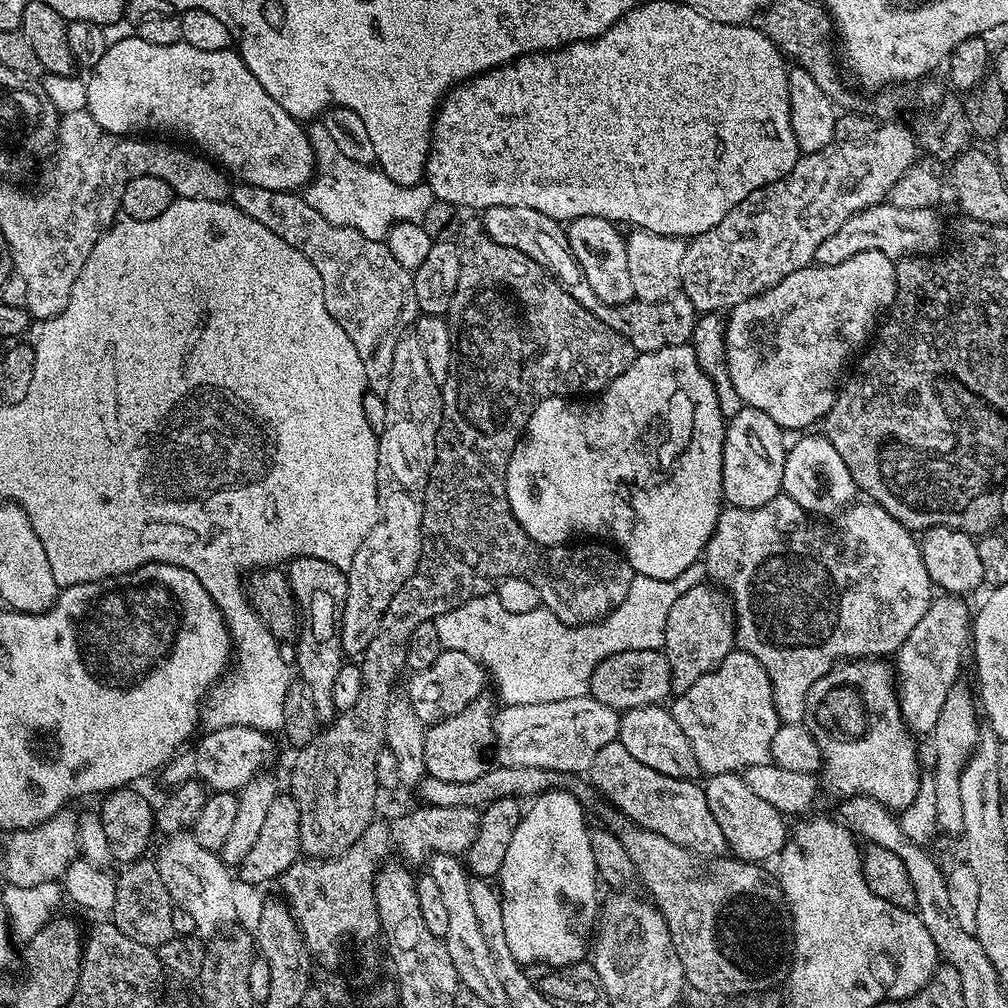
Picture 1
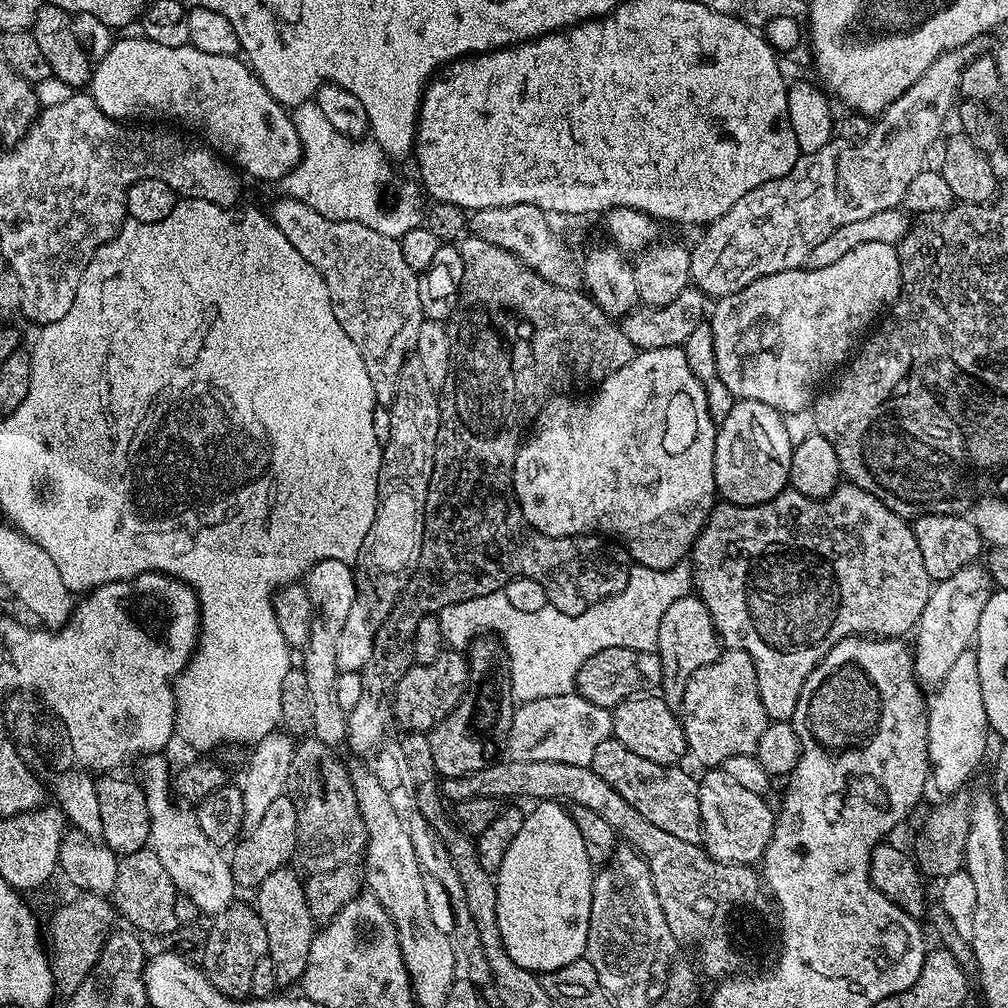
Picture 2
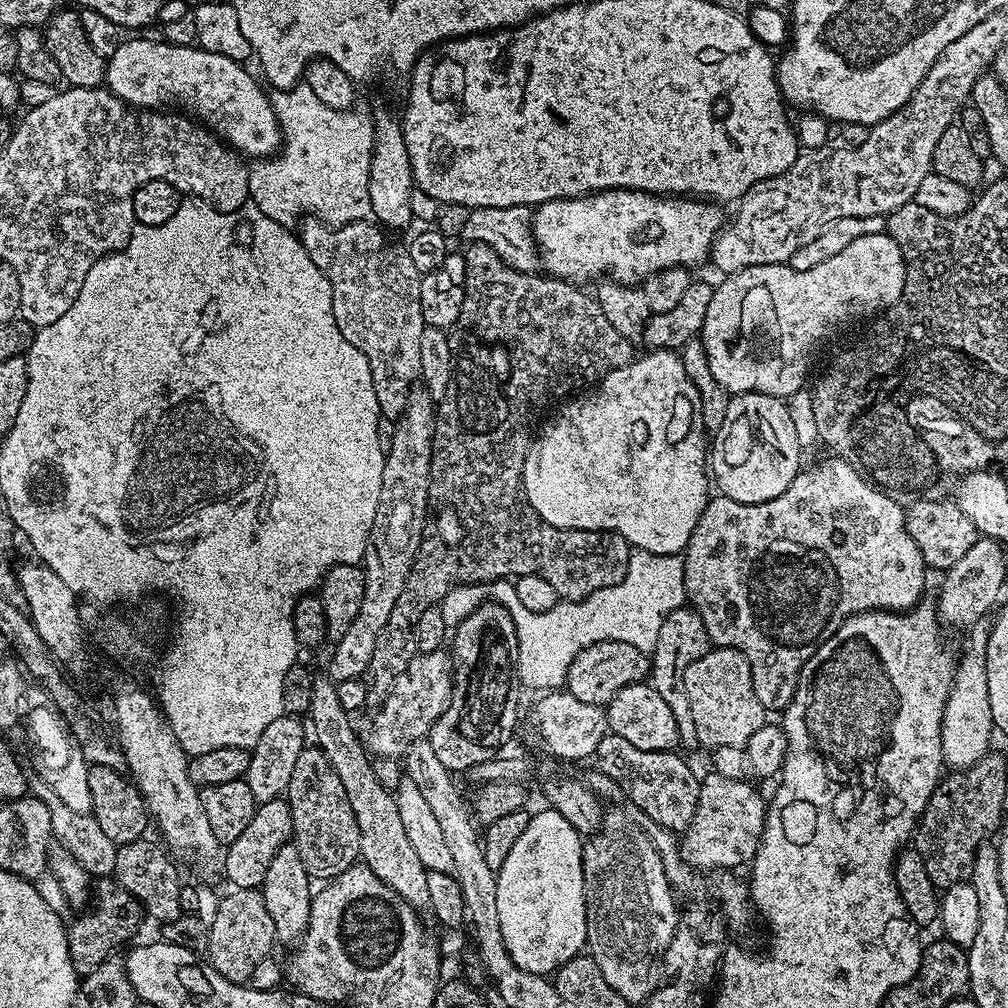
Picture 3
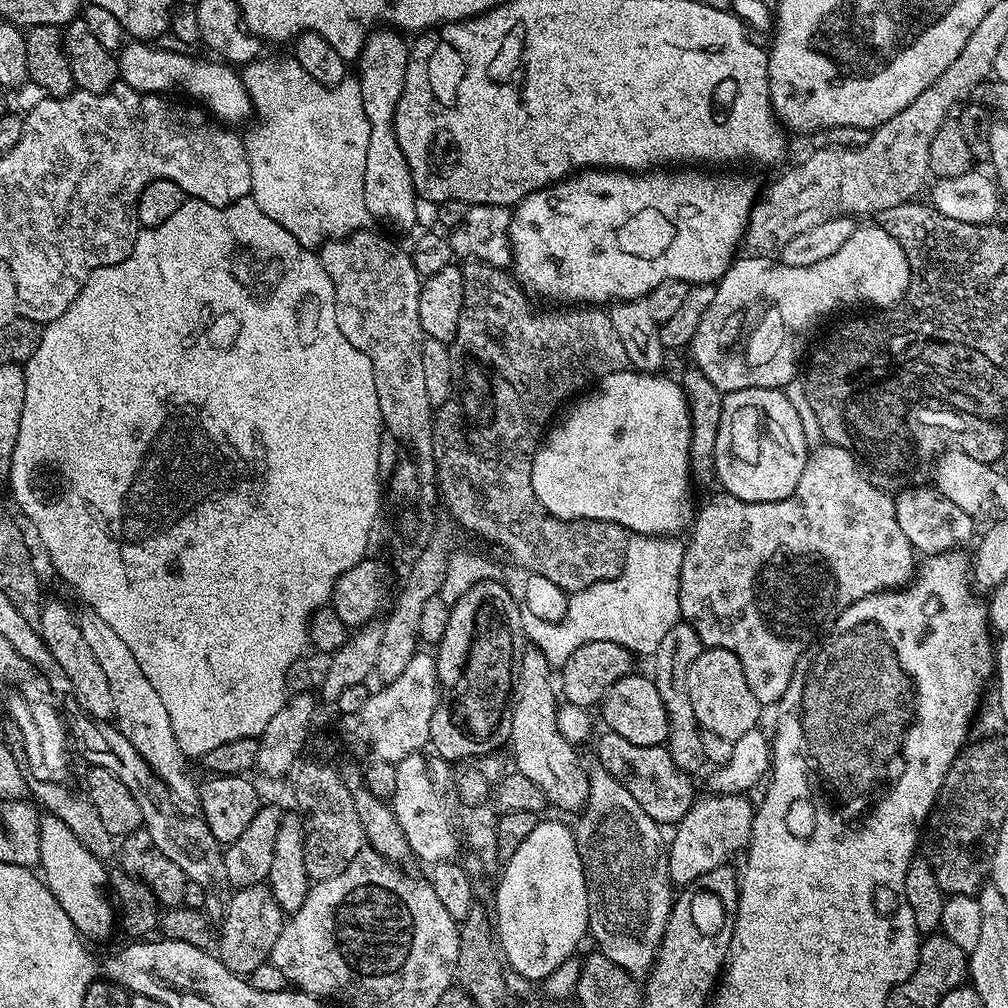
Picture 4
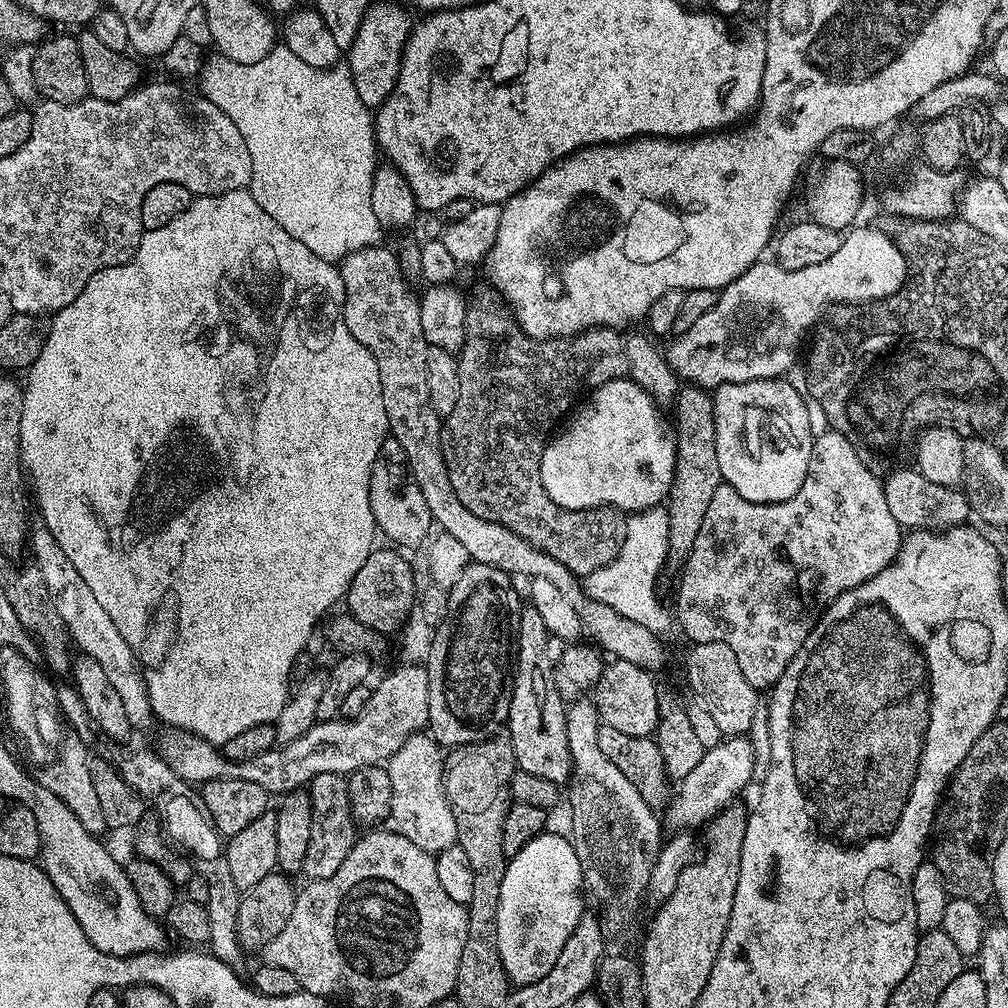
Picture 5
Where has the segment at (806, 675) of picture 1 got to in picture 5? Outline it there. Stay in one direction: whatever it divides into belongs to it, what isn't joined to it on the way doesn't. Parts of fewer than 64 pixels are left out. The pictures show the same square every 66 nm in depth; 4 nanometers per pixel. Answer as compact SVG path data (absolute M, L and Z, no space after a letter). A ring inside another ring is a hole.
M829 430L822 435L815 437L812 441L812 453L810 454L810 466L806 470L806 478L794 494L794 498L783 500L777 504L755 504L742 495L738 490L734 490L730 485L721 482L718 490L714 490L714 498L710 498L710 507L706 510L706 518L702 518L702 530L698 530L698 538L694 538L694 546L690 554L684 559L682 571L679 573L680 585L676 588L676 612L674 608L674 620L680 623L680 628L689 636L692 644L701 644L702 642L722 642L734 650L738 657L738 667L741 668L746 682L758 690L770 690L782 678L786 666L798 654L802 642L810 634L810 630L816 624L817 613L825 606L832 603L854 586L874 578L886 566L890 566L896 560L896 555L900 549L902 539L902 529L898 522L894 522L894 514L890 514L890 506L886 506L886 494L884 486L879 475L876 475L864 464L862 458L858 456L858 451L847 441L846 437Z

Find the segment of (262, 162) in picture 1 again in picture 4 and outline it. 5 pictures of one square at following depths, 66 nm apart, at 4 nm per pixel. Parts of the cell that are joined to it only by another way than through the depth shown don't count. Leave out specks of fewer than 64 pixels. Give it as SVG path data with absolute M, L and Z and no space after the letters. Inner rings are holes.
M128 42L118 53L118 76L127 87L139 92L155 92L157 94L172 94L168 92L185 92L193 101L199 102L217 121L228 126L240 126L244 119L249 119L252 112L252 99L244 85L241 73L235 67L221 62L216 58L199 60L196 56L187 56L184 52L171 52L168 48L152 48L148 42Z

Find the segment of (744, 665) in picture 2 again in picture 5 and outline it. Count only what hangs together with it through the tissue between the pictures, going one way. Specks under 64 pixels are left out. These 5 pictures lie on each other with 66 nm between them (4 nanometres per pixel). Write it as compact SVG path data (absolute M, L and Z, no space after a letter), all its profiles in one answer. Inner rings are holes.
M722 642L692 644L689 649L688 684L695 699L704 705L710 718L714 718L720 733L725 737L751 733L752 723L756 720L758 689L746 682L734 650Z

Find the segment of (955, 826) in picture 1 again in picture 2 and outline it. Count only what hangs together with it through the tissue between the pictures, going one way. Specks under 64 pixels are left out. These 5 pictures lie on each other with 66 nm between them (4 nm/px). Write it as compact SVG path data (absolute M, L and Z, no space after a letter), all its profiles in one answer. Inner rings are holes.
M973 647L958 654L950 671L938 686L939 692L928 708L928 758L930 778L944 794L955 795L975 772L986 754L990 729L982 699L977 654Z

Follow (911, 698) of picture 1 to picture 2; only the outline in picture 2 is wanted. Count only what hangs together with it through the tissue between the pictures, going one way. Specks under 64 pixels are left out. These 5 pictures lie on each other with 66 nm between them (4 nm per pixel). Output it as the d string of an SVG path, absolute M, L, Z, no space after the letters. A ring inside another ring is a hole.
M979 563L967 564L958 570L958 574L933 583L926 610L922 610L914 629L914 671L925 685L939 686L948 675L950 666L957 661L958 654L973 647L978 618L982 618L982 610L993 591L994 585L987 567Z

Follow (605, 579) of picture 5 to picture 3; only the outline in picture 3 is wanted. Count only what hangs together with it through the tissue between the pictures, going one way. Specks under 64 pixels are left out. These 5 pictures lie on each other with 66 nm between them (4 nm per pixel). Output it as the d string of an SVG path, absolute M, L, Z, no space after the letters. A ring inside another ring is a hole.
M633 551L628 558L626 578L620 584L606 586L584 600L558 602L550 610L535 612L526 610L522 602L518 602L515 583L511 579L498 580L487 585L491 599L504 605L512 616L518 638L518 654L516 655L516 675L519 683L528 688L544 688L540 690L556 690L568 679L570 662L586 646L594 646L594 642L630 642L630 646L638 646L638 650L652 653L658 642L658 630L662 630L662 622L666 622L666 614L675 608L683 608L686 604L684 594L684 558L683 555L659 556L656 553Z

